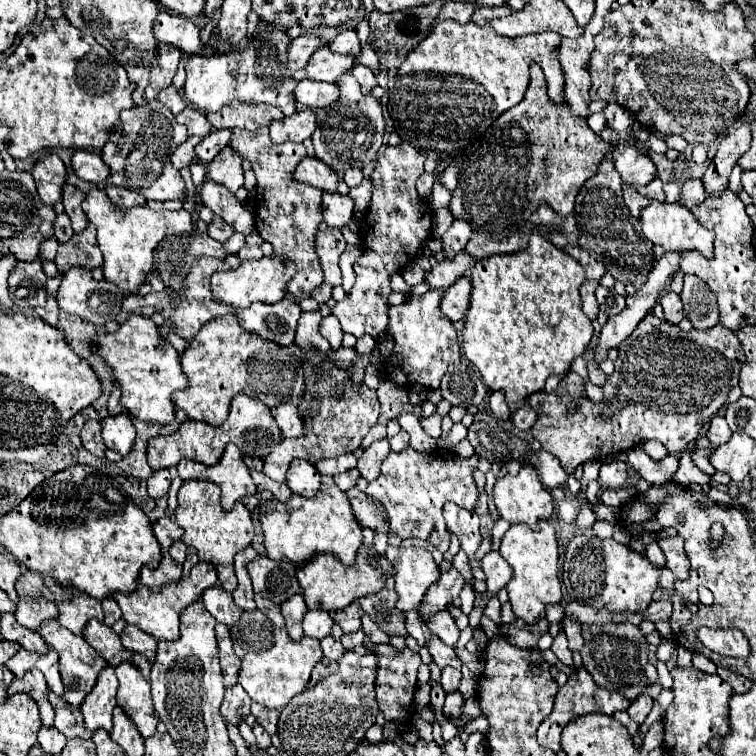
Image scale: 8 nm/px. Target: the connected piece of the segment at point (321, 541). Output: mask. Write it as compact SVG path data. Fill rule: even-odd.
M321 485L313 499L293 495L287 503L279 503L279 501L261 503L259 521L263 527L265 551L269 559L275 561L289 561L295 565L303 565L315 555L331 553L343 565L353 565L355 553L363 543L361 527L357 525L351 513L349 499L337 485L333 487Z

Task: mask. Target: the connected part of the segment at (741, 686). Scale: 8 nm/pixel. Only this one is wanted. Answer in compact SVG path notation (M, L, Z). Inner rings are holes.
M717 669L717 675L733 687L733 693L747 693L751 689L751 685L753 685L749 679L745 679L743 675L737 675L737 673L729 671L729 669Z

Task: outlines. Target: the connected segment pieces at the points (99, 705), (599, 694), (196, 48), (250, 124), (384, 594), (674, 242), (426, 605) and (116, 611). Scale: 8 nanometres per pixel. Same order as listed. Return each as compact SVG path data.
M105 667L97 679L97 685L81 705L83 723L87 729L111 731L111 713L117 707L117 699L115 699L117 685L119 683L113 667Z
M579 667L577 671L579 671L579 673L571 675L571 677L567 679L567 683L559 689L557 699L555 699L555 707L553 707L553 713L551 713L551 715L539 725L539 729L537 729L539 745L549 747L549 749L553 749L555 753L561 749L561 747L559 747L561 731L563 731L563 727L565 727L573 717L587 715L587 713L597 713L597 711L603 713L603 715L613 715L615 711L625 711L625 709L631 705L631 701L627 701L627 699L625 699L623 695L619 695L617 691L605 691L605 689L597 687L597 683L593 683L591 675L589 675L583 667Z
M161 11L153 21L153 35L161 43L179 47L183 53L197 53L205 57L213 55L209 47L201 45L199 27L193 21L187 21L185 17L179 15L171 15L167 11Z
M233 101L217 113L207 113L209 123L215 129L247 129L257 131L273 121L273 107L265 103L239 103Z
M383 589L377 595L359 599L357 603L381 627L381 631L385 631L389 637L393 637L393 635L407 637L405 613L395 609L395 601L397 601L397 593Z
M651 201L641 211L641 223L643 223L643 235L655 243L661 245L665 251L699 251L703 257L713 259L713 231L705 229L689 209L677 205L677 203L661 203Z
M451 567L451 569L445 571L445 573L441 573L439 583L435 583L435 585L427 591L425 599L423 599L421 605L419 605L421 615L423 615L423 625L425 625L425 621L429 619L429 615L447 609L447 605L449 605L453 599L459 597L463 585L465 585L465 579L463 579L463 575L461 575L455 567Z
M111 597L103 599L101 603L103 603L103 611L105 611L105 621L103 621L103 623L111 627L115 621L121 619L121 609L119 609L119 605L117 605Z

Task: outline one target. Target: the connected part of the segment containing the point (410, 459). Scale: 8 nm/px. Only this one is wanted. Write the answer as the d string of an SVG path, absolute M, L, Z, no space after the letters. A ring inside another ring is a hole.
M409 447L401 453L391 451L381 461L381 475L369 483L365 493L385 507L391 533L397 533L401 539L419 537L433 543L437 549L447 551L449 533L443 521L443 503L453 501L469 511L475 507L479 491L471 477L473 469L477 469L477 455L463 459L445 449L419 453Z

